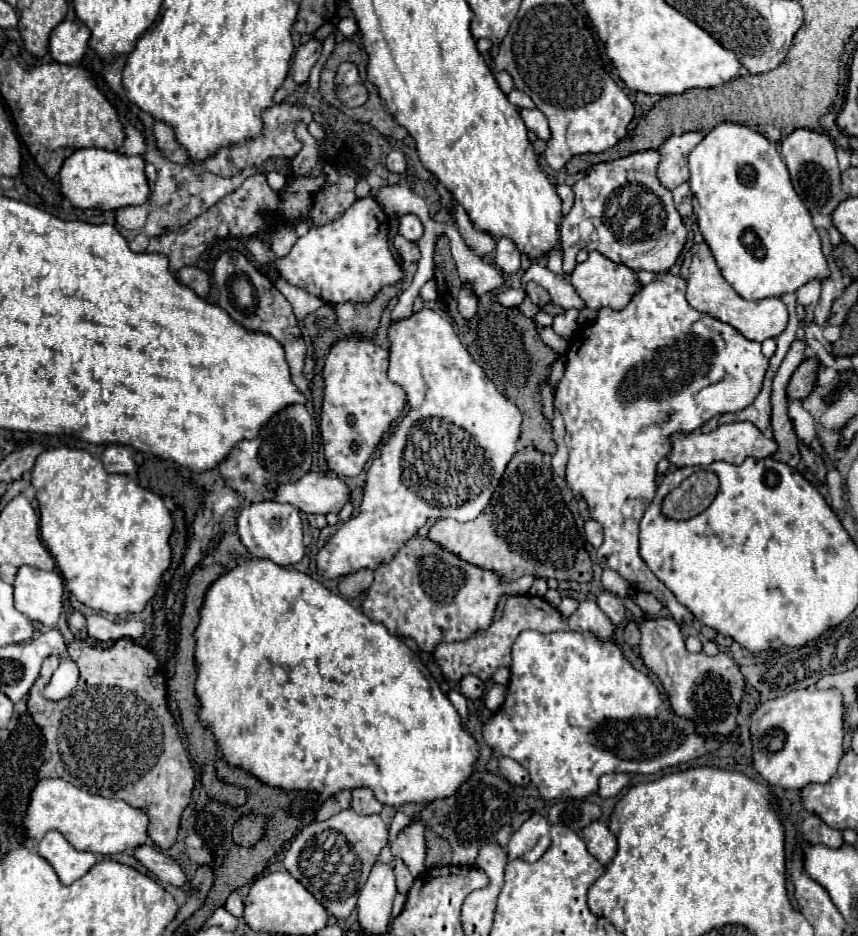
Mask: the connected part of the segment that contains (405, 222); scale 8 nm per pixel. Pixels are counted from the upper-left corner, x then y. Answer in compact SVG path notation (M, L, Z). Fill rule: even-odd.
M402 214L400 216L400 234L406 240L418 242L420 236L422 236L422 222L420 222L420 218L416 214Z

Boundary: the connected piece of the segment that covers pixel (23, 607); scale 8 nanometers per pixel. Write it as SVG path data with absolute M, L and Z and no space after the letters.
M20 566L14 580L14 606L30 620L54 626L62 612L64 584L58 572L44 572L34 566Z

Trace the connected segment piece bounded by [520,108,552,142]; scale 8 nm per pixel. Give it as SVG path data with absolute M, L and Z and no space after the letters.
M522 108L522 110L520 110L520 116L522 116L526 128L532 130L540 140L548 142L548 140L552 138L550 126L548 126L548 122L546 122L546 116L544 116L540 110L528 110L528 108Z

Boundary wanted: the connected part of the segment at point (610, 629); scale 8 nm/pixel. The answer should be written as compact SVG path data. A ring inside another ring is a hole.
M596 600L580 602L578 616L580 616L580 624L574 624L574 630L580 630L580 632L582 630L590 630L598 640L604 640L604 642L614 638L614 624L598 608Z

